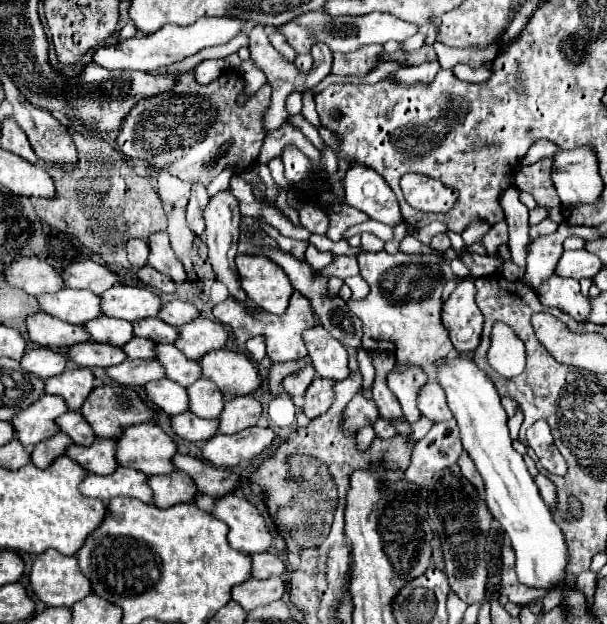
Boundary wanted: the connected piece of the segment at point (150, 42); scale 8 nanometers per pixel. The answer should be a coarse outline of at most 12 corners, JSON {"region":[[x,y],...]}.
{"region":[[196,21],[102,45],[106,69],[156,71],[236,37],[244,21]]}

